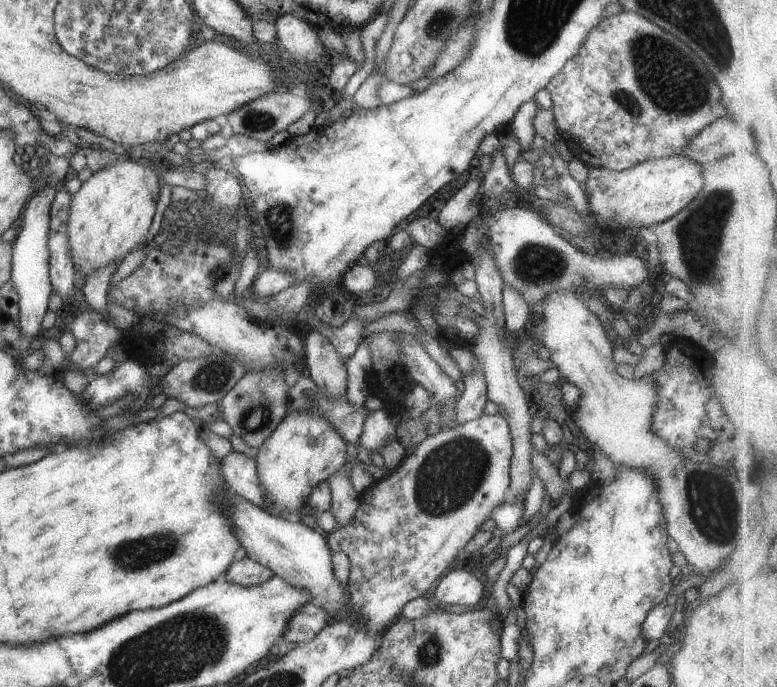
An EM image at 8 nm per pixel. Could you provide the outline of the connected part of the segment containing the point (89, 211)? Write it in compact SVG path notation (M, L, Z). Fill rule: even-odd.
M119 158L112 166L93 172L92 176L81 184L80 189L73 195L68 210L68 248L74 266L82 273L84 282L98 269L109 263L119 265L132 252L135 246L141 247L147 240L146 235L156 214L156 206L160 198L160 176L152 170L149 164L142 165L129 158Z

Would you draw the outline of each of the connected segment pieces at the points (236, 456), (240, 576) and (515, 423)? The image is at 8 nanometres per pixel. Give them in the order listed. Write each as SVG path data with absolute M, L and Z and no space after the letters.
M234 451L221 461L222 478L228 488L239 498L260 508L268 508L268 504L264 504L264 490L260 486L255 458Z
M245 555L237 557L226 571L226 580L240 586L264 584L264 582L270 580L273 576L274 572L270 568L266 568L263 564Z
M480 252L480 256L476 256L476 260L484 260L480 264L482 270L478 270L474 281L477 284L477 292L480 300L484 304L486 314L478 320L478 334L476 338L472 338L472 342L466 346L468 353L474 358L480 360L480 366L484 370L484 378L486 378L486 386L489 399L498 404L501 411L505 415L505 419L509 423L513 438L513 455L511 456L510 467L510 484L508 492L508 502L514 500L522 500L524 503L525 493L532 486L532 478L535 476L530 466L530 458L532 458L532 432L530 432L530 422L534 414L529 409L529 398L526 388L522 386L516 378L514 372L514 363L512 358L512 338L508 333L504 318L504 304L502 304L503 280L496 268L496 262L492 260L492 256L486 256L485 252Z

